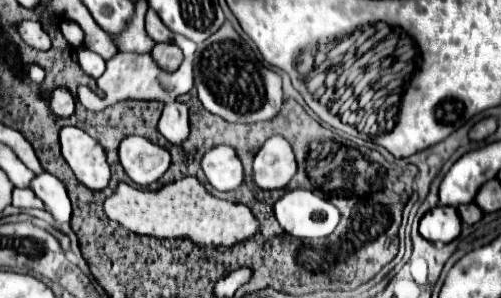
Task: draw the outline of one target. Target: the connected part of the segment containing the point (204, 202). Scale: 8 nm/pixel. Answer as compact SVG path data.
M185 177L181 181L169 183L161 191L135 189L121 183L117 191L105 201L105 213L109 219L137 235L151 235L159 239L191 237L193 243L203 247L231 247L243 239L253 237L259 227L247 205L213 197L205 183L201 183L197 177Z

